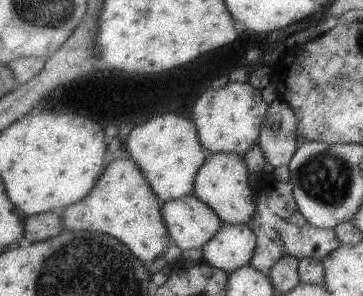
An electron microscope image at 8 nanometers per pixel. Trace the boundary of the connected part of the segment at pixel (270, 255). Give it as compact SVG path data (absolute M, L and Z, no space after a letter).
M275 177L268 182L267 190L266 184L262 184L262 188L258 187L255 191L256 212L247 225L257 238L256 248L249 262L256 270L266 275L272 265L286 255L296 257L298 260L315 258L323 261L328 254L341 245L334 229L315 227L304 218L296 204L290 181L284 182Z

